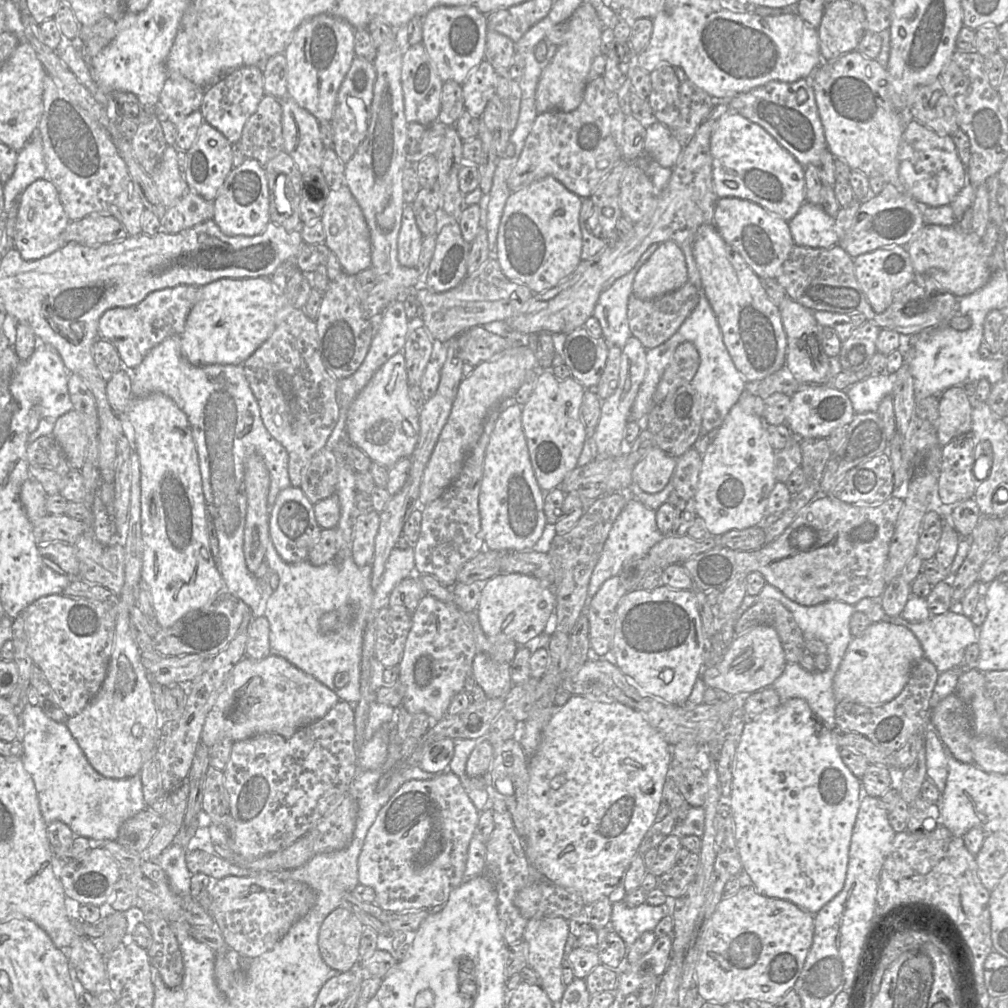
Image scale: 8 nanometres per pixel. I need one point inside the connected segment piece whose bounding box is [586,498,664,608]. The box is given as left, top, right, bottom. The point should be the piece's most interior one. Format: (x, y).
(634, 532)

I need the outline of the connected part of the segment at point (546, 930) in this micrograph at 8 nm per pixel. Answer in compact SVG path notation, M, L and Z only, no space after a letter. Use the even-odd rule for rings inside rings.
M542 917L528 920L523 934L523 941L528 945L528 966L541 979L541 987L552 1003L559 1003L565 992L562 981L562 962L564 949L569 936L569 922L562 917Z

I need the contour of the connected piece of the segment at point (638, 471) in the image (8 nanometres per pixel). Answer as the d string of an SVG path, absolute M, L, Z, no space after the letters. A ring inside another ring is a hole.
M656 447L649 451L633 468L632 478L647 493L662 491L672 478L676 457Z

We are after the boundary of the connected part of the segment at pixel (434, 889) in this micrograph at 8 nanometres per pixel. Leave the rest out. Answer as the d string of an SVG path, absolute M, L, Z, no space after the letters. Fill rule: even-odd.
M450 770L438 774L432 779L410 779L391 796L381 808L375 821L368 830L361 853L358 858L358 881L361 885L369 886L375 891L375 904L388 913L402 913L407 911L427 910L432 913L441 908L448 900L450 893L463 882L466 867L468 847L478 824L480 812L469 798L459 777Z

